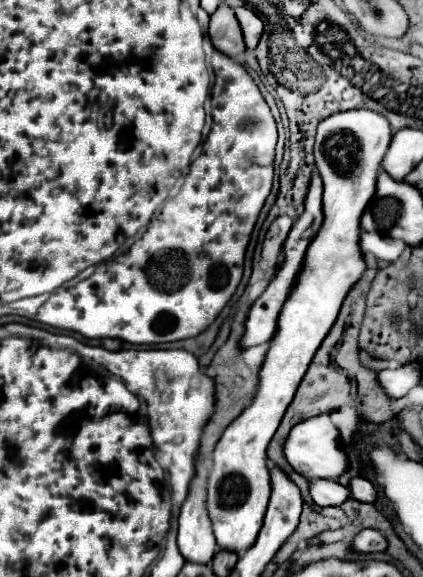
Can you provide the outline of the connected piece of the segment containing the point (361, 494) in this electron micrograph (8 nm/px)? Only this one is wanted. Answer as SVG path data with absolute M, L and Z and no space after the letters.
M363 476L353 478L349 488L351 488L351 496L361 502L375 502L377 500L377 488Z

